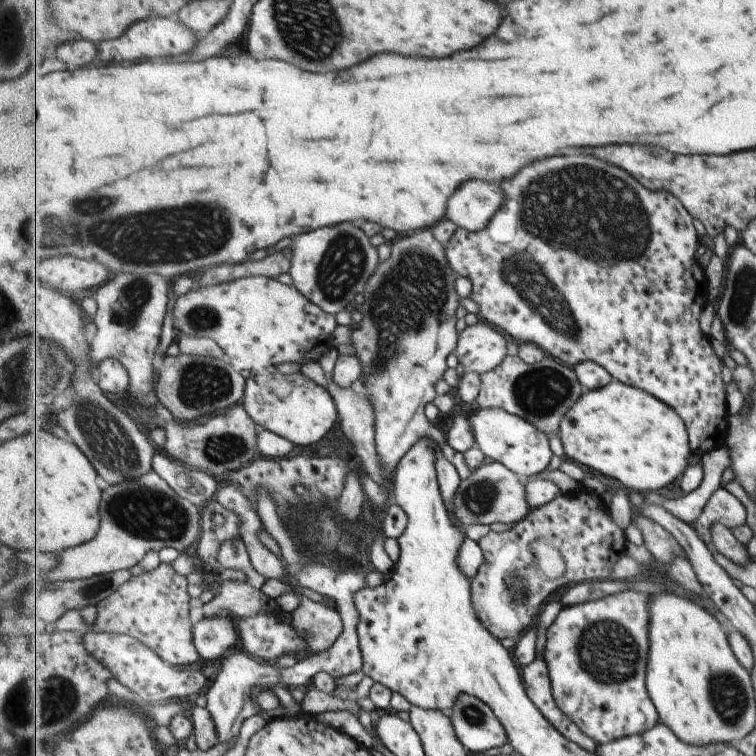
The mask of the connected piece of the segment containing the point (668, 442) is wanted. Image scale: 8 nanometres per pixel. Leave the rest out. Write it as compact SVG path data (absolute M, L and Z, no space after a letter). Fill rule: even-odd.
M614 379L606 388L585 392L565 416L557 437L562 444L563 453L571 458L573 463L585 465L591 472L603 474L626 491L641 494L665 488L669 484L675 485L675 482L684 476L694 455L684 419L663 400L618 379Z

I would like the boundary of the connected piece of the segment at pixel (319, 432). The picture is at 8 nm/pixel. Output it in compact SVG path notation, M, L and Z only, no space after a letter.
M262 372L249 377L247 382L241 404L249 416L263 429L284 437L292 444L311 446L339 425L339 412L332 394L300 372L290 375Z

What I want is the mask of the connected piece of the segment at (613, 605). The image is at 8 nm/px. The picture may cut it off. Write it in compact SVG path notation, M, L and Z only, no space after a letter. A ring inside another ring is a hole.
M627 591L584 604L562 607L547 630L543 660L553 686L553 696L561 710L599 744L611 743L623 737L645 734L660 722L660 713L645 686L649 664L649 626L652 625L652 596L645 592Z

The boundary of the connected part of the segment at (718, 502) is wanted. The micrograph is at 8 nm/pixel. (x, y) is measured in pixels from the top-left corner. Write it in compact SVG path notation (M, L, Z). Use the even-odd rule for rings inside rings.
M722 487L716 491L716 494L713 494L692 528L708 545L712 543L712 527L716 523L722 523L733 531L744 526L745 522L747 522L747 510L745 510L743 502L728 489Z

